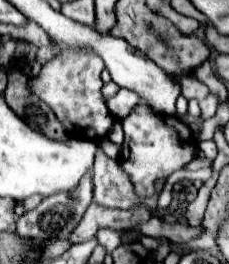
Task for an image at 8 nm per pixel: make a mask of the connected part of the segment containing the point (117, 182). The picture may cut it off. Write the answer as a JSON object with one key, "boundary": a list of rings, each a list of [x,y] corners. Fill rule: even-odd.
{"boundary":[[[101,149],[95,157],[93,167],[93,201],[101,207],[111,209],[135,209],[139,205],[147,207],[151,213],[157,209],[157,195],[141,199],[133,191],[133,183],[129,181],[129,175],[121,169],[117,159],[109,159]]]}

